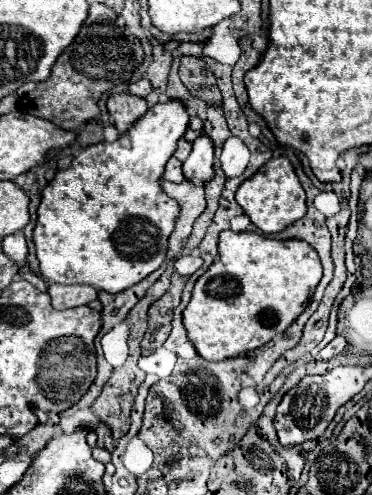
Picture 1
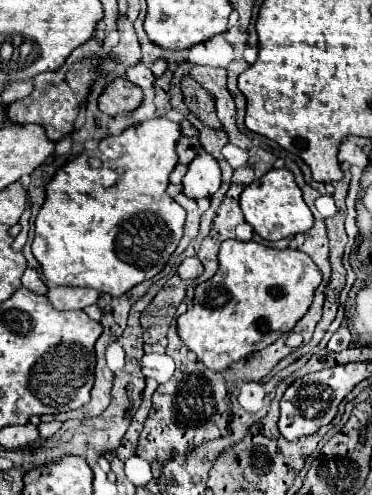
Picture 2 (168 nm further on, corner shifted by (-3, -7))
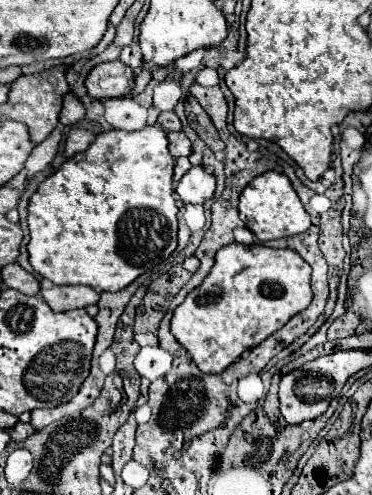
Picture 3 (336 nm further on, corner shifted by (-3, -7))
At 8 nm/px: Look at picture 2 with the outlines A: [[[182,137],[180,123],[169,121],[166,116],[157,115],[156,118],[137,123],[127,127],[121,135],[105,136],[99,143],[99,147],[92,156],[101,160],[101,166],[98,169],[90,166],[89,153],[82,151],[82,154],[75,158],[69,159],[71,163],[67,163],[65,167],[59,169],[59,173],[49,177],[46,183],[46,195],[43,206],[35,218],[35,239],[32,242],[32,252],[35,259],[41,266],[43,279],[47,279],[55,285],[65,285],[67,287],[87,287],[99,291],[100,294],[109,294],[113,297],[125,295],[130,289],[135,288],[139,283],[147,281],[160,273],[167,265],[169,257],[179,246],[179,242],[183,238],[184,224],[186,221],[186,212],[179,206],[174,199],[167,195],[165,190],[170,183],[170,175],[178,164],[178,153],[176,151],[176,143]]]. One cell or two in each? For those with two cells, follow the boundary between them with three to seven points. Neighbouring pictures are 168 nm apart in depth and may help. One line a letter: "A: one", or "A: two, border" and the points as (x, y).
A: one

